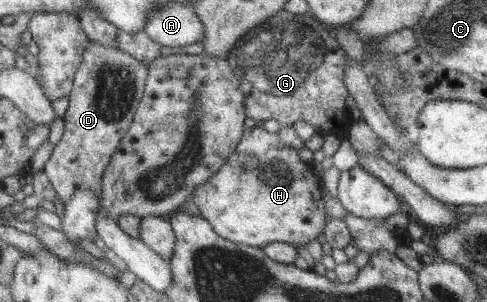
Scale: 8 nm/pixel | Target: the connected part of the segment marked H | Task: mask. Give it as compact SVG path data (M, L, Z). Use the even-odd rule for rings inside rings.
M257 126L245 128L235 152L228 155L224 165L213 173L206 183L193 189L192 203L199 209L199 215L210 223L220 237L250 247L262 248L272 242L282 242L295 247L305 246L322 233L325 225L326 210L323 195L318 177L312 172L311 164L300 160L298 150L283 145L276 132L271 133ZM242 155L252 155L256 165L244 169L236 161Z

